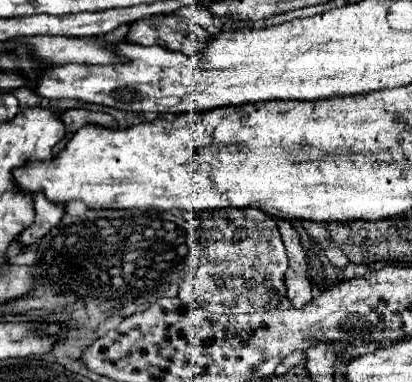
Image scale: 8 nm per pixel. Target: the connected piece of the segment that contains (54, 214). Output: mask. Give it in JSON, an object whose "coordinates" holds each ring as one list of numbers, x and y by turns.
{"coordinates":[[42,192,34,194,34,210,36,210,36,220,32,222,32,226,26,232,22,232,18,236,18,242,22,246,32,246,36,240,44,238,60,222,60,218,64,214,64,206,48,202]]}

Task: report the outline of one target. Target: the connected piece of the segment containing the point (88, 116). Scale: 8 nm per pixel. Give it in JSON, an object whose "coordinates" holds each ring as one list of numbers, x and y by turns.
{"coordinates":[[84,108,66,110,62,114,62,120,64,120,64,124,66,124,66,128,70,132,76,132,84,124,100,124,100,126,108,126,108,128,118,128,118,122,110,114,106,114,106,112,92,112,92,110,84,110]]}

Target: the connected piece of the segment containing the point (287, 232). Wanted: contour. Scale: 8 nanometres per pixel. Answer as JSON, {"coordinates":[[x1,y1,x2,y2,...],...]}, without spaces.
{"coordinates":[[280,222,280,232,288,252,288,272,286,272,288,300,294,308,304,308,314,298,314,286,308,278,306,252,302,250,300,238,290,222]]}

